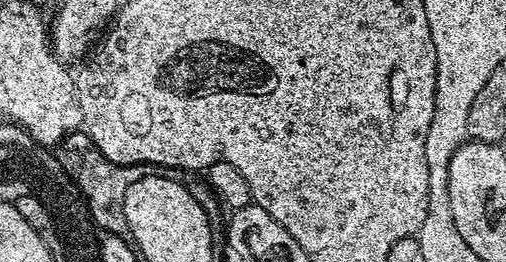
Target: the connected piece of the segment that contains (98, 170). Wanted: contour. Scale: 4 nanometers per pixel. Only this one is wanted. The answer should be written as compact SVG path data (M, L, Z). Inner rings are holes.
M82 132L67 134L57 147L57 157L61 168L68 176L74 179L76 191L82 196L86 209L89 210L95 206L95 212L89 216L90 221L94 223L100 231L120 236L127 234L127 221L123 211L123 200L129 184L141 180L139 174L143 176L143 170L147 170L147 162L139 162L139 170L131 170L128 166L119 166L113 163L107 166L107 157L95 146L91 145L89 135Z

